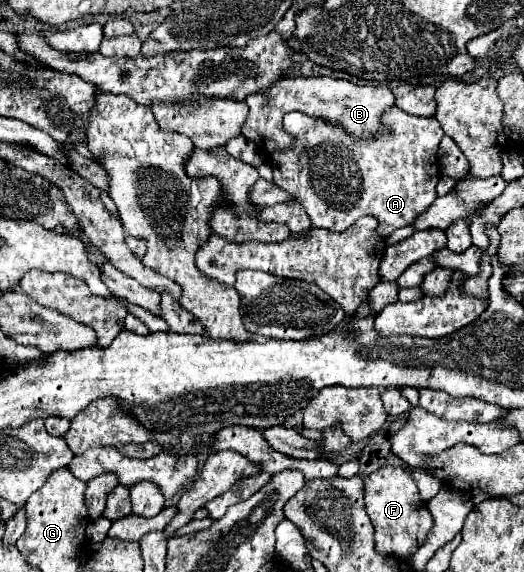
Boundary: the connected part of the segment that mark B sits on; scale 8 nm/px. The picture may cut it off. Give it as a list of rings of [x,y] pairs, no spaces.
[[[287,77],[277,81],[269,89],[269,99],[265,95],[249,95],[249,117],[243,125],[243,135],[251,137],[257,147],[259,141],[267,151],[287,151],[293,147],[295,139],[283,129],[285,111],[301,111],[309,117],[323,117],[333,125],[339,125],[353,139],[373,139],[373,135],[381,135],[385,125],[381,121],[383,113],[395,105],[395,97],[389,87],[373,87],[373,85],[357,85],[347,79],[333,77]]]

